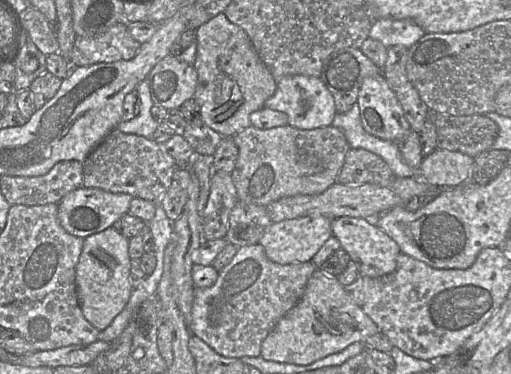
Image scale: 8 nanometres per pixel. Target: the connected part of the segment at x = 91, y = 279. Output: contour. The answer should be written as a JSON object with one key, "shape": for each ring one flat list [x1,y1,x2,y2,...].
{"shape":[[114,227,84,239,76,267,76,290,83,315,99,331,106,329,125,308,134,290,131,283,129,239]]}

